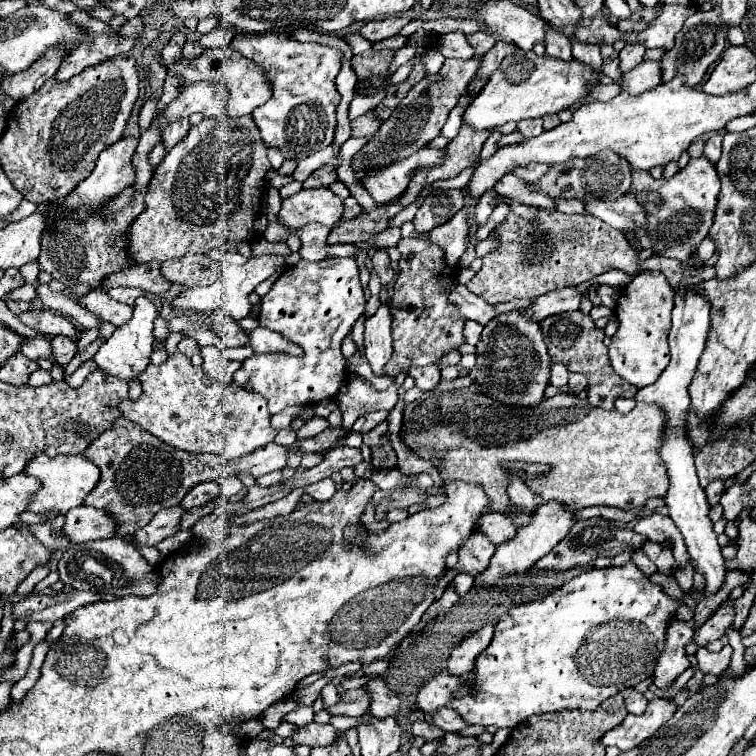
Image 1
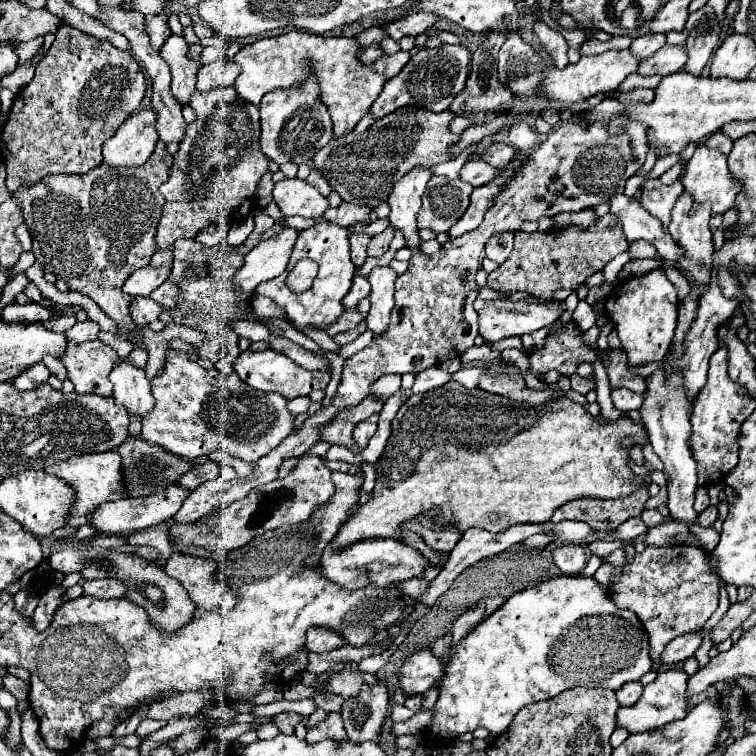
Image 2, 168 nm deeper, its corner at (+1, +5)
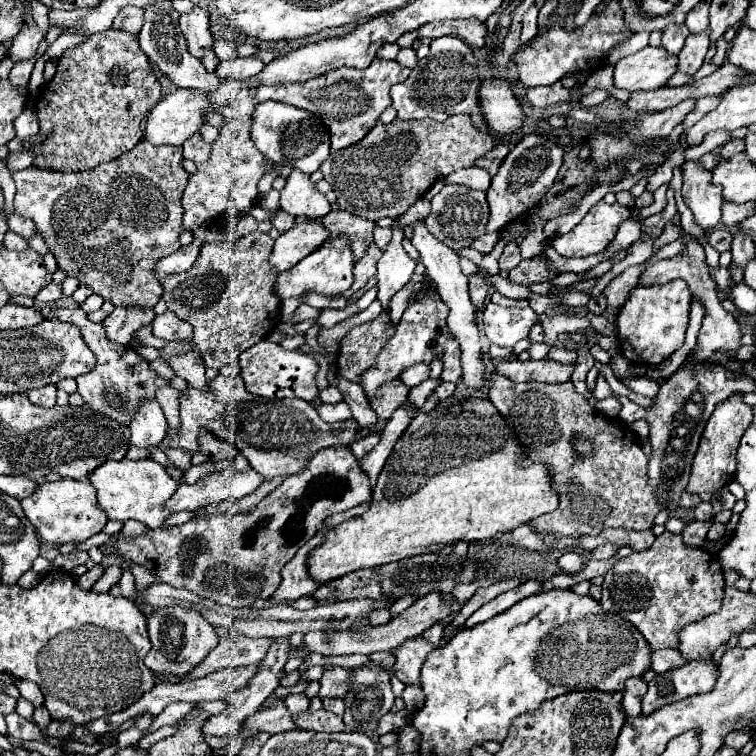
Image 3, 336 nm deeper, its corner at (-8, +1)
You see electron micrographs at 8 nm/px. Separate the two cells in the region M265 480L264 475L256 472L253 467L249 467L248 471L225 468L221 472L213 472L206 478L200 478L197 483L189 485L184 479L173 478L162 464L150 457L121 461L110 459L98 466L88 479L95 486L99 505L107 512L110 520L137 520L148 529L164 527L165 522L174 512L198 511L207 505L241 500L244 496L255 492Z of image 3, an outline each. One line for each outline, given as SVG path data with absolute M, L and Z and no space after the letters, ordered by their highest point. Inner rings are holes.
M147 457L140 460L110 459L98 466L89 475L88 481L95 486L99 505L107 512L110 520L137 520L148 529L158 529L164 527L172 515L167 503L184 479L173 478L162 464Z
M249 467L248 471L225 468L221 472L213 472L206 478L200 478L192 485L182 482L169 499L167 507L174 513L198 511L204 506L220 504L223 501L235 502L255 492L265 480L264 475L256 472L253 467Z

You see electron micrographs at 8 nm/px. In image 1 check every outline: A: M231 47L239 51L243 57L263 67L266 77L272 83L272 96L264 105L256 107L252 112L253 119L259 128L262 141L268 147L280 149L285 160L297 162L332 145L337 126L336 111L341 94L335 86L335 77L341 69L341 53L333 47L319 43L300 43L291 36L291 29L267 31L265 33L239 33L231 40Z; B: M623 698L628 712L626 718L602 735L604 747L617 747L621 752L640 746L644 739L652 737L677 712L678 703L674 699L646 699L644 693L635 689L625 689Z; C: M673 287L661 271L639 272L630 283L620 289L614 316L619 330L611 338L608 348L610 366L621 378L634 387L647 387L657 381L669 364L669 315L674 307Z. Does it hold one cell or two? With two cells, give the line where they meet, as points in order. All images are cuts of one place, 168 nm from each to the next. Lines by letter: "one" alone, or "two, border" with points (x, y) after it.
A: one
B: two, border (648, 701), (646, 709), (640, 714), (628, 714)
C: one

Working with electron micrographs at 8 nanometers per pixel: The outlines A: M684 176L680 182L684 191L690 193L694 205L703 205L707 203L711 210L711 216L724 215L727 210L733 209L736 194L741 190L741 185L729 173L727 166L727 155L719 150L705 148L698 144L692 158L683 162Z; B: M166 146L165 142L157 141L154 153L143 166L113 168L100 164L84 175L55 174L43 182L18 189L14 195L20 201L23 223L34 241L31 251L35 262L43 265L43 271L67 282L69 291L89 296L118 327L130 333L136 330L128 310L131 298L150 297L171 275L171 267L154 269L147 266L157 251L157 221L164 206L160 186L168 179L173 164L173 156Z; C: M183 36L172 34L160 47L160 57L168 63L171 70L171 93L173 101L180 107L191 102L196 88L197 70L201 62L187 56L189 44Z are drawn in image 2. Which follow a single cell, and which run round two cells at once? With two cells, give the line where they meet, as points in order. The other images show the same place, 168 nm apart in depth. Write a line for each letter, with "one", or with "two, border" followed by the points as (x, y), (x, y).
A: one
B: two, border (146, 266), (143, 265), (136, 269), (121, 285), (121, 288), (126, 293), (133, 296)
C: one

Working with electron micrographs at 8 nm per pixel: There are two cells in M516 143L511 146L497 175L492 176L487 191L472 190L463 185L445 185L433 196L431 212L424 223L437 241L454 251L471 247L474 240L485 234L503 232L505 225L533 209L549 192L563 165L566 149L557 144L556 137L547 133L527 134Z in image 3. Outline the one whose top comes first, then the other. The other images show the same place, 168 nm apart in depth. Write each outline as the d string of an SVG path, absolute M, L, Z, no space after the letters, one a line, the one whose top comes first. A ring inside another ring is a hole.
M531 133L511 146L497 175L492 176L486 198L490 208L487 233L503 232L505 225L513 223L525 211L533 209L552 188L563 165L566 149L557 144L556 137L547 133Z
M445 185L430 202L431 212L424 220L427 231L450 250L458 251L471 247L474 240L488 234L490 208L486 191L472 190L463 185Z

